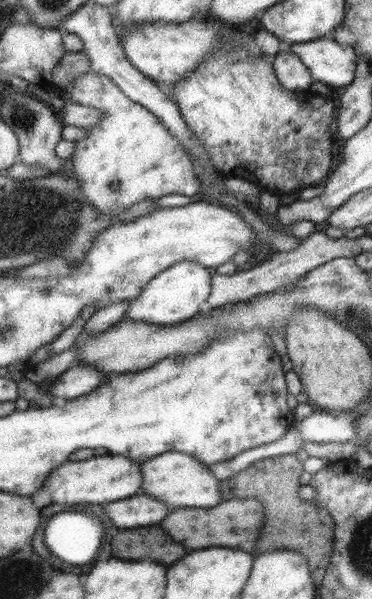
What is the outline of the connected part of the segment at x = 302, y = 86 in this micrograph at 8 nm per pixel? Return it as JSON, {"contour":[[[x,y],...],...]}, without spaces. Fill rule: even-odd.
{"contour":[[[283,43],[280,53],[271,59],[276,76],[286,90],[300,92],[310,89],[314,81],[312,75],[302,60],[288,49],[288,45]]]}

